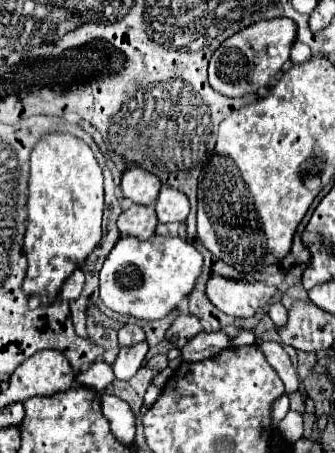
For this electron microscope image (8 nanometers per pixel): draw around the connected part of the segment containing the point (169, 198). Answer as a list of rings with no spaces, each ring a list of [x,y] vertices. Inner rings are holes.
[[[163,187],[159,191],[159,197],[155,201],[155,211],[157,219],[161,223],[171,223],[171,221],[185,221],[189,215],[189,201],[187,195],[173,189],[173,187]]]

